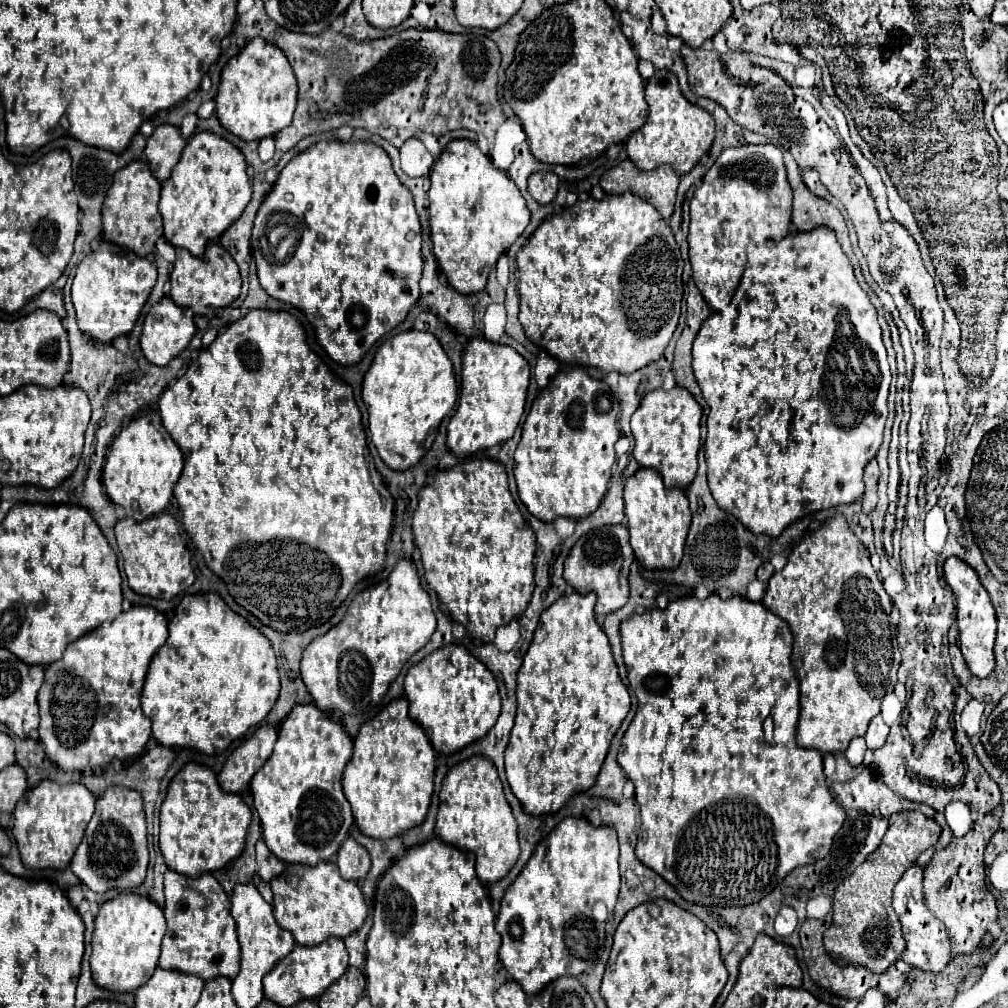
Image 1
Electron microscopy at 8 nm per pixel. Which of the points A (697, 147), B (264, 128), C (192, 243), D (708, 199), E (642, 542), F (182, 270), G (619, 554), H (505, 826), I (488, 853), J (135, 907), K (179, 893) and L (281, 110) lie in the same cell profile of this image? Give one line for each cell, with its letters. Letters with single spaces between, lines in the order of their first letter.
A
B L
C
D
E
F
G
H I
J
K

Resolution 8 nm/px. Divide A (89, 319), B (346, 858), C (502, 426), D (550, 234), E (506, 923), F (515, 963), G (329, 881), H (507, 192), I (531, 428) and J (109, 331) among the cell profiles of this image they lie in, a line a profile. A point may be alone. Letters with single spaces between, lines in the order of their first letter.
A J
B
C
D
E F
G
H
I

